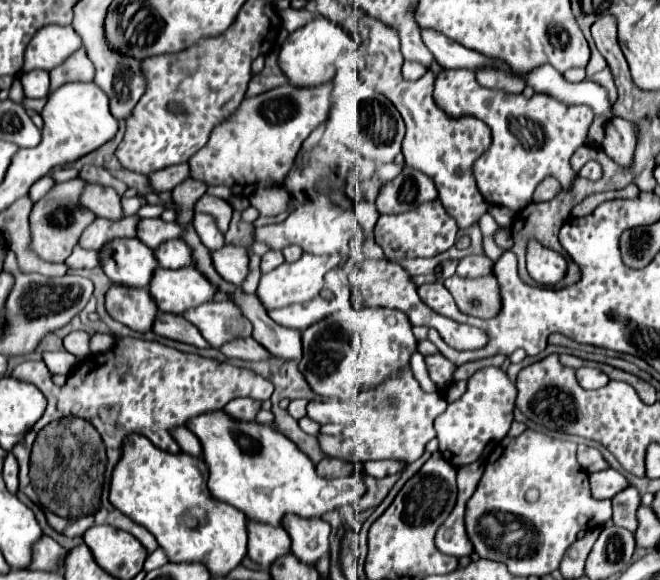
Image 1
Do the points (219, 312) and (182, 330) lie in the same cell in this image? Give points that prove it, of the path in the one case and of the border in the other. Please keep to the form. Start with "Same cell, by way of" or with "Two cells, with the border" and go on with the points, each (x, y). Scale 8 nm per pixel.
Two cells, with the border (181, 316), (194, 325), (196, 329), (200, 330), (202, 337), (208, 342), (209, 347)

